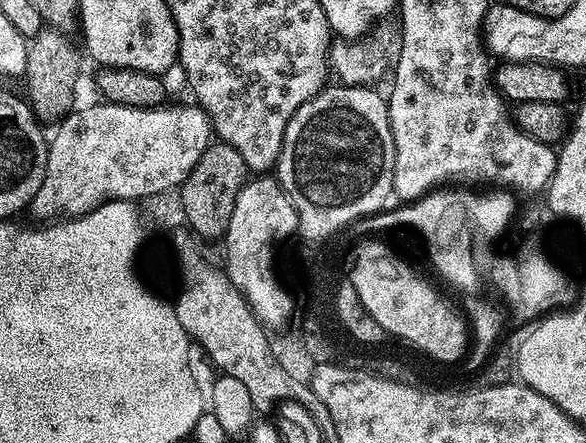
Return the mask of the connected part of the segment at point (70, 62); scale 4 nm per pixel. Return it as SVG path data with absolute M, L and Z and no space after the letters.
M47 25L37 34L30 36L27 44L27 74L25 76L25 82L27 82L29 89L29 97L27 96L27 99L31 104L32 111L43 121L55 118L55 120L58 120L66 116L75 105L73 104L75 82L79 79L79 70L83 67L84 56L81 54L81 51L81 56L79 56L79 51L75 48L74 41L67 34L66 30L56 29L53 26Z

